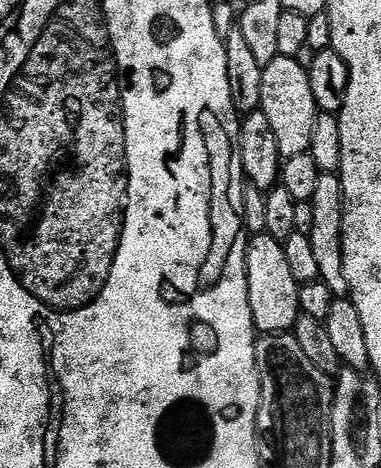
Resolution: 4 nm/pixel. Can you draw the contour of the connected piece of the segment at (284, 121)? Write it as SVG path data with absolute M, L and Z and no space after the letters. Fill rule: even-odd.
M275 57L264 66L262 75L261 111L270 119L274 139L278 139L281 158L302 155L310 147L310 135L314 135L314 123L318 112L314 103L314 91L310 91L308 70L299 66L294 57Z

